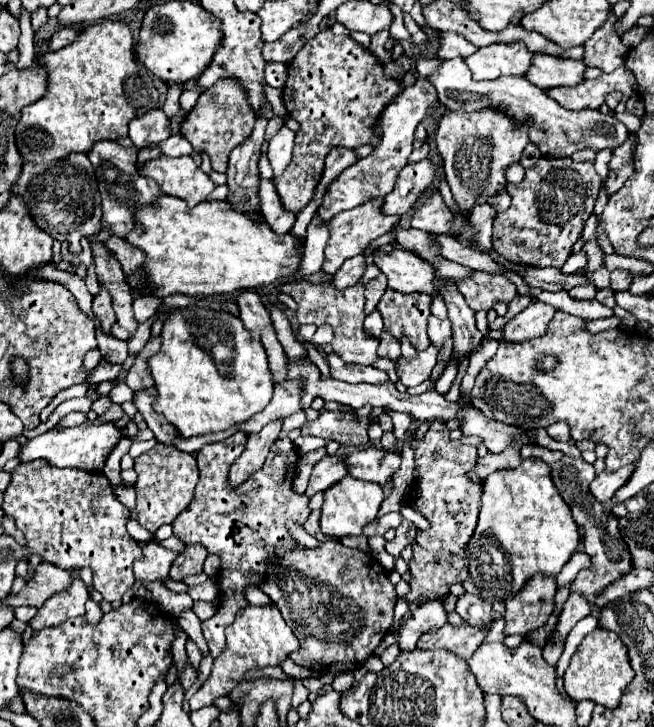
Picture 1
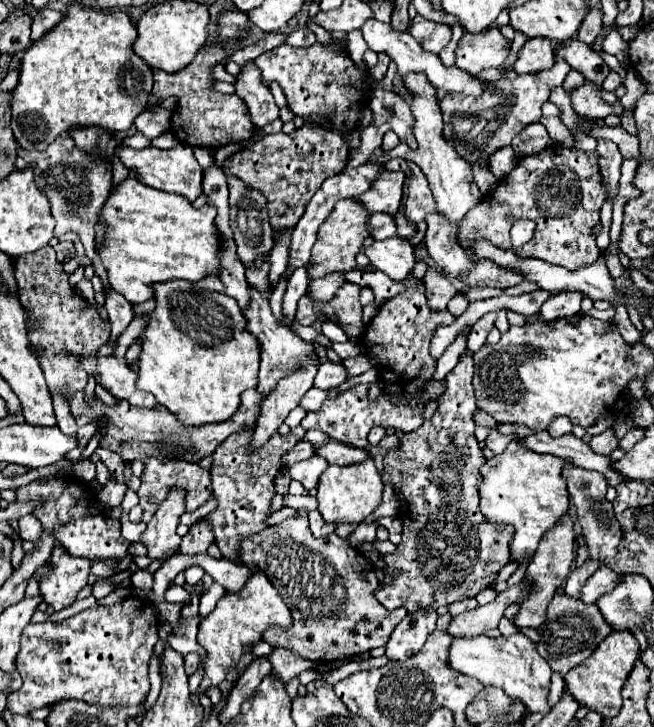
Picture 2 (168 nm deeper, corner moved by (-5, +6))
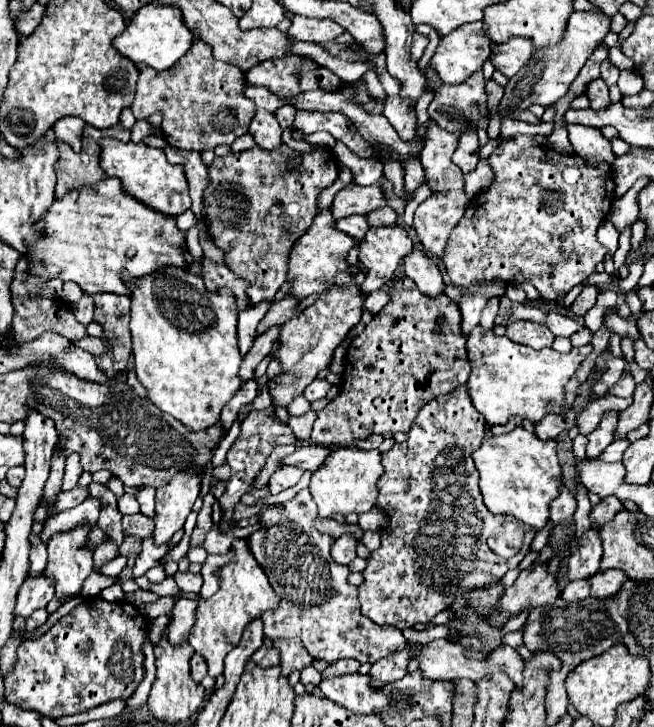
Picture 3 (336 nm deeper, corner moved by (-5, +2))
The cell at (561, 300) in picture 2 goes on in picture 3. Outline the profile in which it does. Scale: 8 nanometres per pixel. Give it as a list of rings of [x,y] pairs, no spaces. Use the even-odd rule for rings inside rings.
[[[586,286],[586,288],[582,290],[582,294],[574,300],[574,304],[570,306],[570,310],[572,310],[576,316],[584,316],[584,314],[596,304],[596,296],[598,296],[596,286]]]

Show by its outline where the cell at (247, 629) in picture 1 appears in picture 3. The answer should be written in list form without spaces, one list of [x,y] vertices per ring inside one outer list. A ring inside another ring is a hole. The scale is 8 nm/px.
[[[236,540],[232,544],[232,550],[236,552],[236,556],[230,564],[222,568],[218,592],[208,600],[198,602],[198,616],[188,638],[188,644],[196,650],[196,654],[204,656],[208,664],[208,676],[212,678],[218,678],[222,674],[224,658],[240,642],[244,628],[252,620],[260,618],[266,610],[276,610],[280,604],[280,598],[272,590],[264,570],[252,558],[246,540]]]

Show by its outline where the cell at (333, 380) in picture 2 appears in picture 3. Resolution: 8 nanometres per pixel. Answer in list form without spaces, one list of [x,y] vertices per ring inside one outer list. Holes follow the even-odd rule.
[[[316,378],[316,380],[304,390],[304,398],[306,398],[308,402],[314,402],[314,400],[318,400],[318,398],[324,398],[330,388],[332,388],[332,384],[330,384],[328,380]]]

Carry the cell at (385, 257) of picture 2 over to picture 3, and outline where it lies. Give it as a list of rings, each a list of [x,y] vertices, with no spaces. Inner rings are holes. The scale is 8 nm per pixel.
[[[402,226],[370,228],[360,242],[358,260],[366,268],[364,292],[374,292],[390,286],[402,260],[412,252],[412,240]]]

